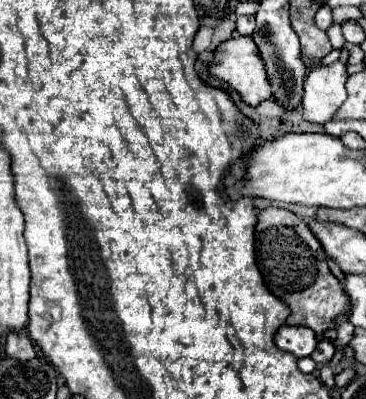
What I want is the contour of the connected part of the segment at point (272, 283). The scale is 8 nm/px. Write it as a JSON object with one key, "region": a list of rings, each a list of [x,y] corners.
{"region":[[[279,207],[259,211],[255,225],[255,259],[265,287],[291,309],[287,317],[289,325],[307,325],[317,335],[323,335],[327,329],[335,329],[339,315],[349,315],[349,295],[341,281],[329,271],[319,239],[307,227],[307,221],[299,219],[295,213]]]}

